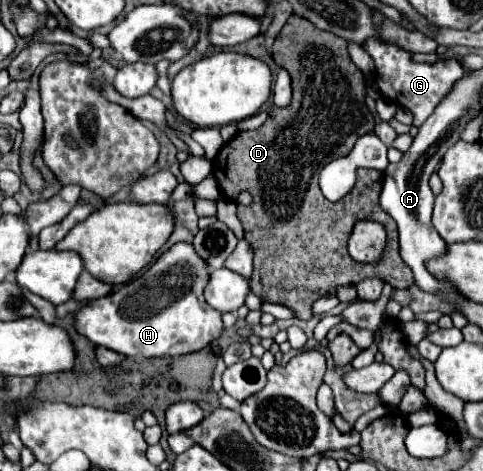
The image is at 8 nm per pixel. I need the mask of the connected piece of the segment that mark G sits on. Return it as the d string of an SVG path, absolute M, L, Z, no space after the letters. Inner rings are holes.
M369 39L363 47L375 61L377 85L379 85L381 97L393 101L395 105L411 109L415 127L425 123L425 119L433 113L437 103L453 87L453 81L461 79L461 75L465 73L463 67L455 59L443 59L443 61L437 61L431 65L429 63L413 63L409 59L409 53L405 49L399 49L397 45L385 45L385 43Z

